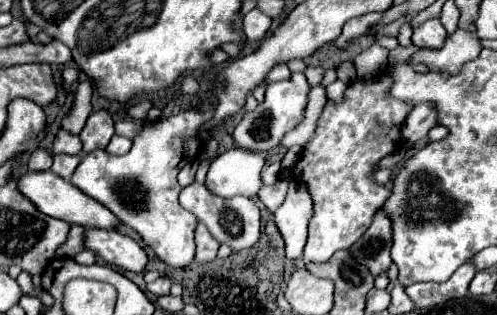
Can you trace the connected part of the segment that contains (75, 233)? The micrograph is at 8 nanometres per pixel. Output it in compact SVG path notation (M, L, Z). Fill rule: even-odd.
M71 226L69 230L69 236L67 236L67 242L57 250L57 256L63 256L63 258L73 258L75 254L87 250L87 246L83 244L83 234L87 232L87 228L83 226Z

